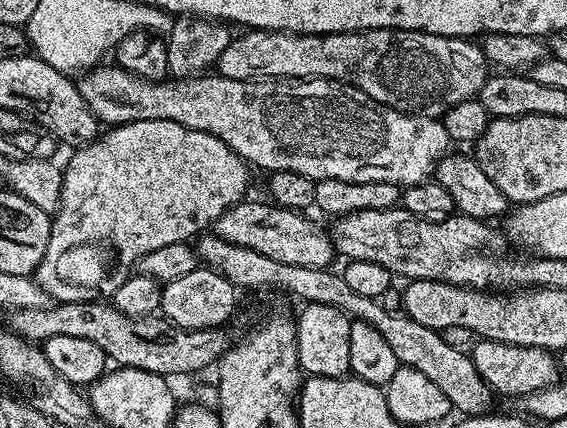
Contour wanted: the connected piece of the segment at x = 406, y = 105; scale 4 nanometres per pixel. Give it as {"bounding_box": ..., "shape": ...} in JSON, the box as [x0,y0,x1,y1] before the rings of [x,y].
{"bounding_box":[217,29,489,119],"shape":[[[248,29],[240,33],[240,36],[232,37],[229,48],[221,52],[217,63],[217,72],[222,78],[229,80],[245,80],[250,82],[256,78],[328,78],[344,82],[350,86],[361,88],[365,96],[369,96],[373,101],[378,102],[380,106],[391,106],[397,112],[402,114],[420,114],[426,118],[442,119],[451,106],[461,104],[465,100],[478,96],[485,80],[489,76],[489,63],[479,44],[476,44],[469,38],[450,38],[449,36],[437,36],[429,32],[420,30],[358,30],[357,32],[341,32],[340,34],[287,34],[283,30],[253,30]]]}

